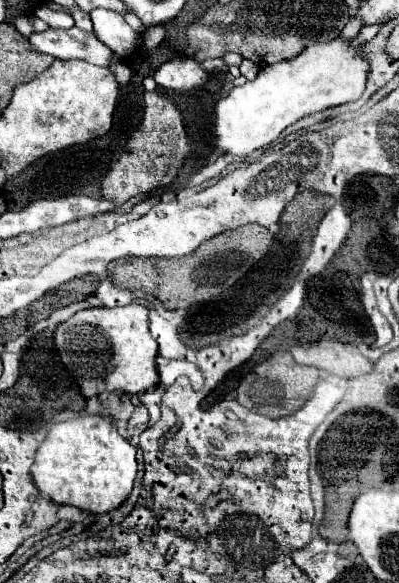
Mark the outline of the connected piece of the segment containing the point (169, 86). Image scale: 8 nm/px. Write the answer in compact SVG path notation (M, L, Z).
M175 58L161 64L153 78L165 90L187 92L199 88L207 80L207 72L193 58Z

